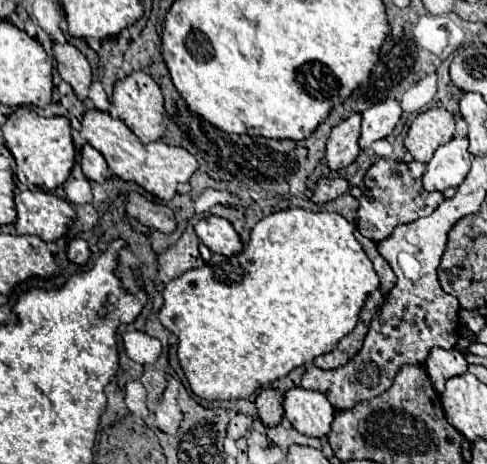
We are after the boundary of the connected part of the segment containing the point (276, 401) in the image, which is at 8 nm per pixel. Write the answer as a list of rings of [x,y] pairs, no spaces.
[[[262,389],[260,395],[256,397],[256,411],[260,421],[266,427],[276,427],[282,417],[284,417],[284,409],[282,409],[282,399],[284,395],[278,393],[276,389]]]

